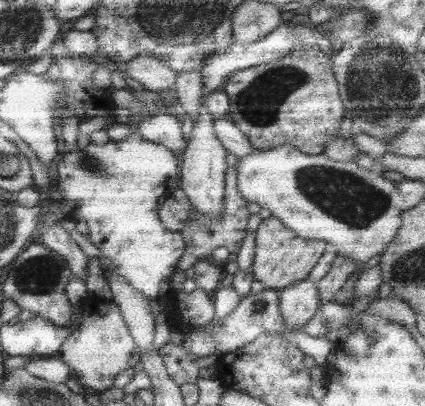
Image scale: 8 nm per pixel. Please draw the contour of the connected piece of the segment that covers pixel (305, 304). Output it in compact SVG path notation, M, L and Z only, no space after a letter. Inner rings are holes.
M306 278L286 286L279 293L279 311L286 331L302 330L320 308L318 287Z

